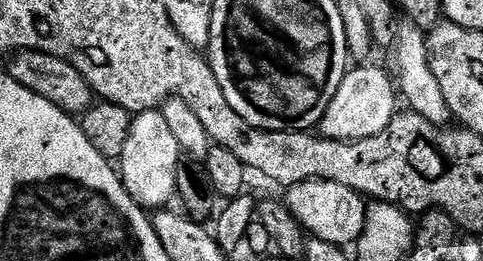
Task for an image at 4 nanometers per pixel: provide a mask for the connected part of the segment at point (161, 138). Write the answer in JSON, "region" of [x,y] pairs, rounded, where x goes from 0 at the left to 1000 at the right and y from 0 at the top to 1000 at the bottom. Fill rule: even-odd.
{"region":[[[329,421],[288,429],[273,460],[269,525],[244,617],[248,686],[286,789],[300,801],[340,801],[364,747],[364,667],[377,575],[352,494],[350,444]]]}

